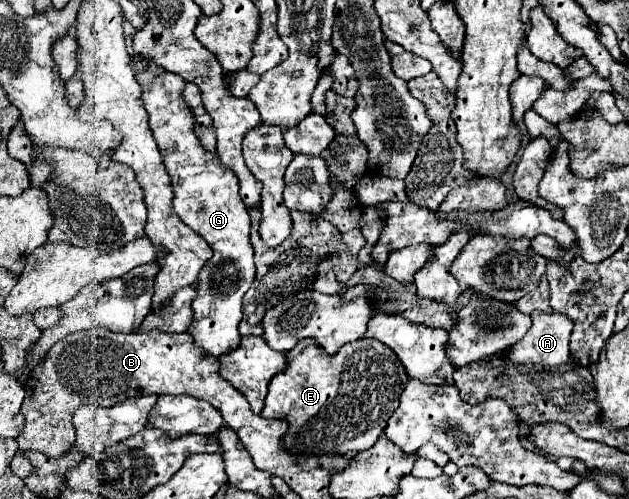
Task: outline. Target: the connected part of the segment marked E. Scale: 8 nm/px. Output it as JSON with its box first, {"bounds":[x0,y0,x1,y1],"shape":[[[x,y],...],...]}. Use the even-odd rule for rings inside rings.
{"bounds":[262,339,408,457],"shape":[[[302,339],[292,351],[286,353],[288,367],[272,377],[268,385],[266,403],[262,415],[268,419],[288,421],[288,431],[282,437],[282,445],[290,455],[348,455],[354,457],[360,451],[372,447],[372,443],[384,433],[392,411],[398,407],[398,399],[408,383],[408,373],[398,355],[380,341],[358,339],[340,347],[336,355],[328,355],[314,339]]]}

